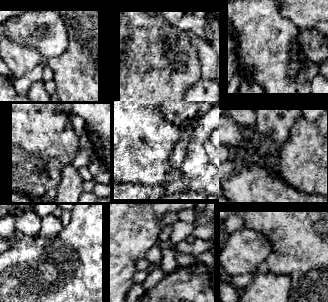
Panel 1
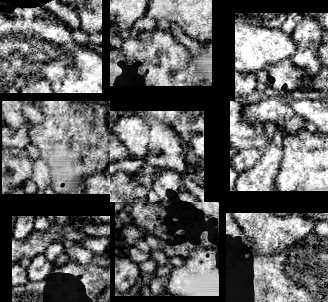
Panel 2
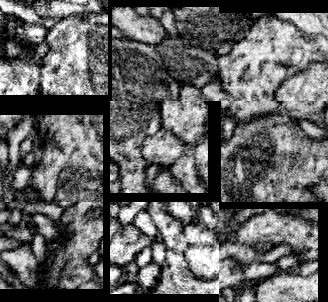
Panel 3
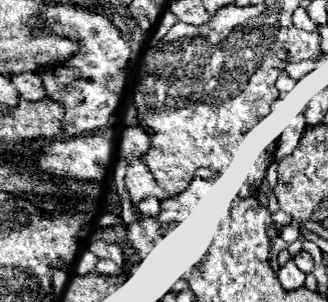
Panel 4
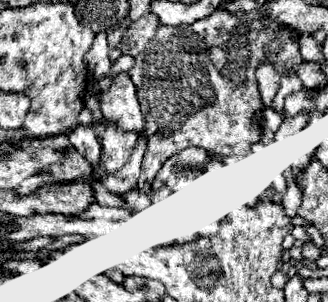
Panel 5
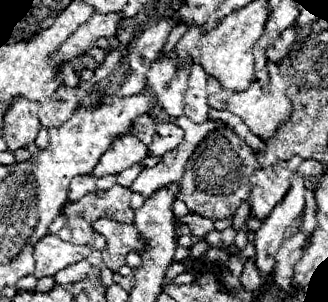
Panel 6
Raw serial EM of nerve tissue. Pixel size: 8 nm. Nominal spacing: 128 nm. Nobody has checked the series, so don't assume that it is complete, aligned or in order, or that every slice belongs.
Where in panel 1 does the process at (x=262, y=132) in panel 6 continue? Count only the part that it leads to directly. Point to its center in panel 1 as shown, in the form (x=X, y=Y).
(x=317, y=165)

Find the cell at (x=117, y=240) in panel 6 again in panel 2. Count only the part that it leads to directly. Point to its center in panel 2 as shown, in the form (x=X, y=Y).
(x=41, y=173)

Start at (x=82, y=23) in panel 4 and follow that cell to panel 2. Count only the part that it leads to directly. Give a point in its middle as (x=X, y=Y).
(x=17, y=46)

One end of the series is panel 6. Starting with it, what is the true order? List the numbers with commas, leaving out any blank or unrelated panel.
6, 2, 1, 4, 5, 3

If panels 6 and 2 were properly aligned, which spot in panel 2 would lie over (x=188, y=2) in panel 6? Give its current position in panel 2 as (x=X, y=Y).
(x=318, y=107)

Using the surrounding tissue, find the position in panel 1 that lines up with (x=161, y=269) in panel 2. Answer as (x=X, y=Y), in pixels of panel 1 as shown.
(x=185, y=236)

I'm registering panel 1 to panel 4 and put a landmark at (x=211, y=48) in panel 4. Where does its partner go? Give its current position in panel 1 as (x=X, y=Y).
(x=147, y=34)

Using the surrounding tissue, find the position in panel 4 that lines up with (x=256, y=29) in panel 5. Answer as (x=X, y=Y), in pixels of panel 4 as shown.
(x=263, y=40)

